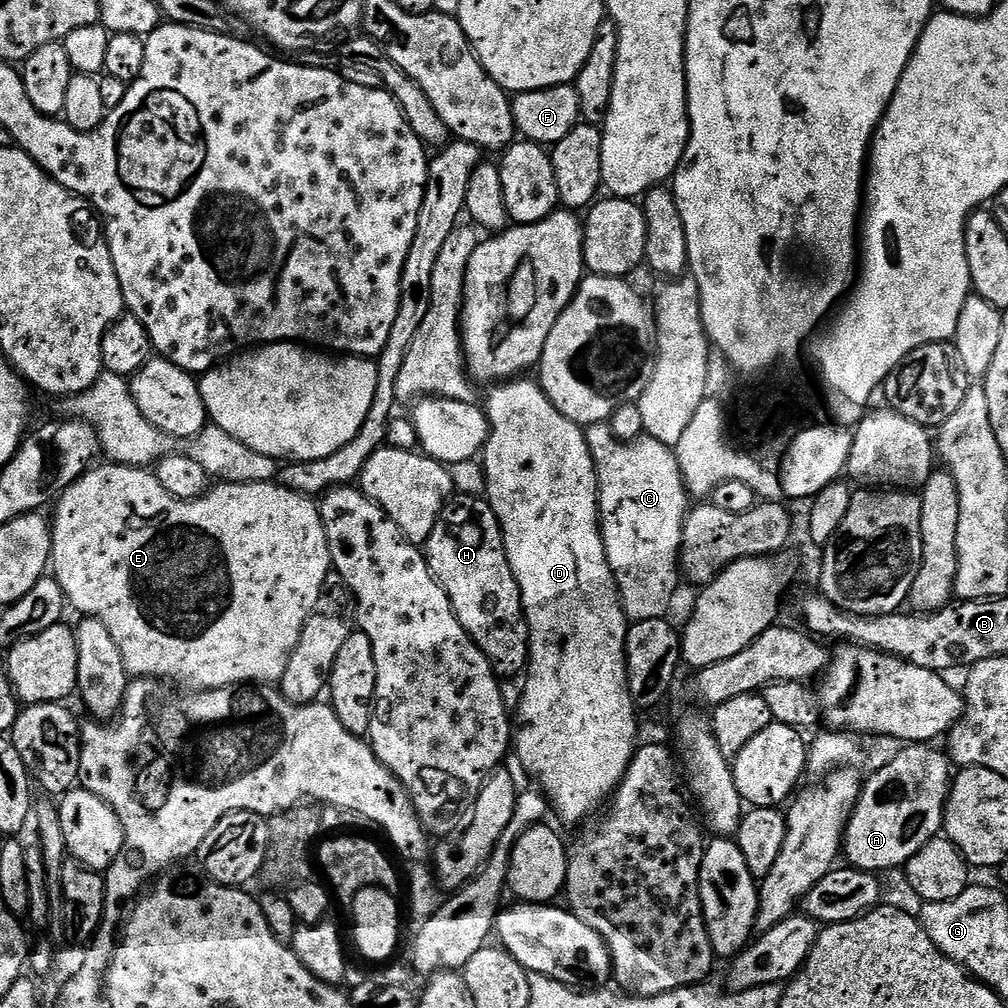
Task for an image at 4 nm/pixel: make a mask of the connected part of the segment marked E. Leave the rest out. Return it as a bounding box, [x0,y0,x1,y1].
[50,462,333,689]

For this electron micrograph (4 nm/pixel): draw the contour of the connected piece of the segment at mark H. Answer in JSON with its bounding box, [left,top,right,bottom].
[422,494,528,678]

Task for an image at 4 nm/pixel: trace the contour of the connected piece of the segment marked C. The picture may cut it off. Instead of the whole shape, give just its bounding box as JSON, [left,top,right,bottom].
[586,423,690,622]

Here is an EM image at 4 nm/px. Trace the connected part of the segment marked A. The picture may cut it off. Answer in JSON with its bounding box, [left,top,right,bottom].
[843,743,954,874]

